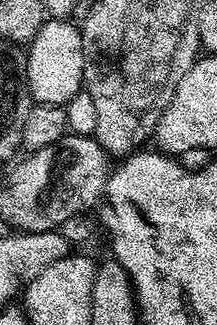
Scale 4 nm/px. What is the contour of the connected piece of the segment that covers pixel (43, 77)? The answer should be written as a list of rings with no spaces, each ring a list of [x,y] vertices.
[[[50,18],[47,19],[46,23],[40,26],[40,30],[35,34],[34,39],[30,41],[28,45],[28,51],[26,52],[26,84],[30,87],[30,98],[34,104],[61,104],[63,106],[75,96],[77,92],[83,91],[84,84],[82,79],[86,76],[86,56],[88,57],[88,49],[86,44],[82,40],[82,30],[77,23],[70,18]]]

